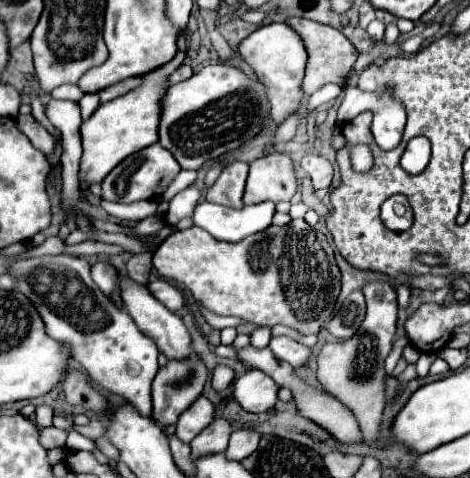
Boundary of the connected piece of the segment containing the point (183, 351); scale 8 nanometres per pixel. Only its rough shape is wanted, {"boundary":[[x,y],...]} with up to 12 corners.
{"boundary":[[119,276],[127,314],[167,360],[195,354],[183,320]]}

